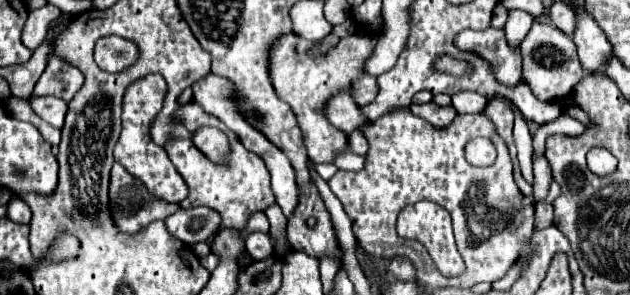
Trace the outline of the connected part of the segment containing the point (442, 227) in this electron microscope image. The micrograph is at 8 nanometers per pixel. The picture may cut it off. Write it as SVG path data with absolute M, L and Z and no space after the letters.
M418 202L412 206L406 206L400 216L398 216L398 234L406 240L418 240L426 246L428 254L432 256L436 268L444 274L444 276L458 276L464 270L464 262L456 250L454 244L454 234L452 234L452 222L450 222L450 214L446 214L446 210L438 204L432 202Z

